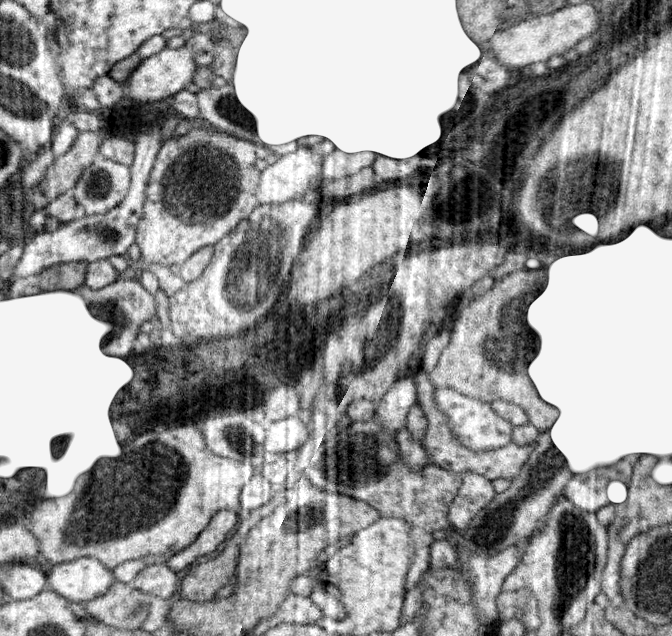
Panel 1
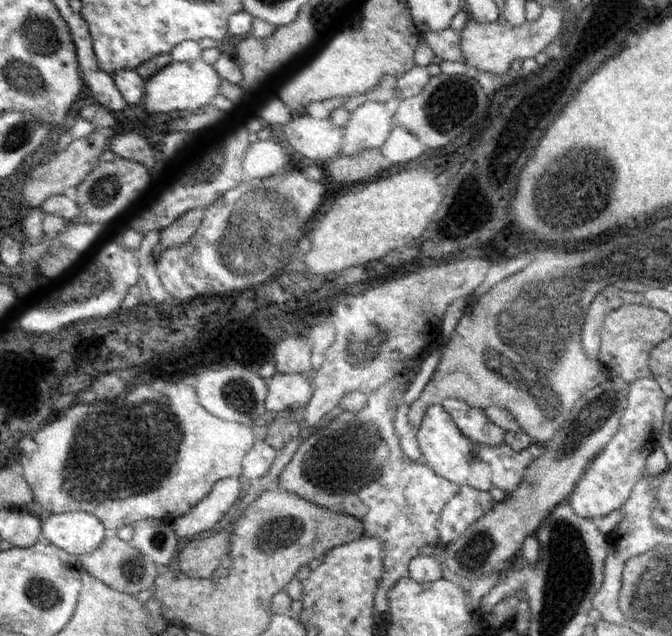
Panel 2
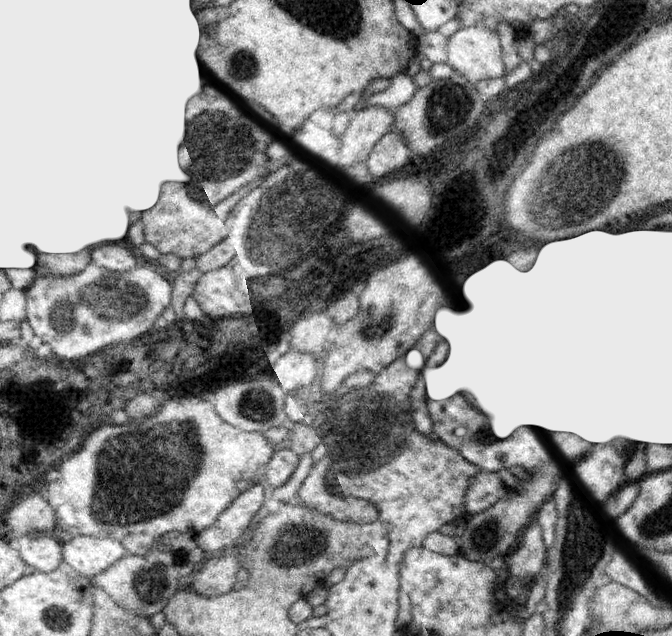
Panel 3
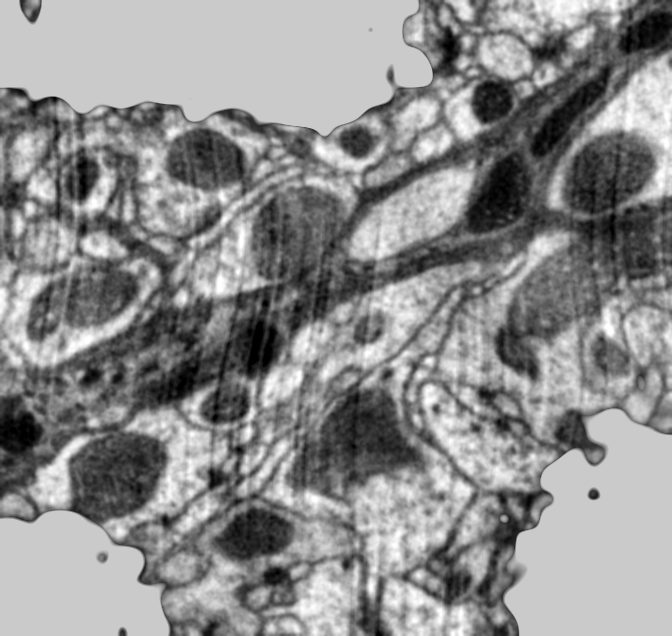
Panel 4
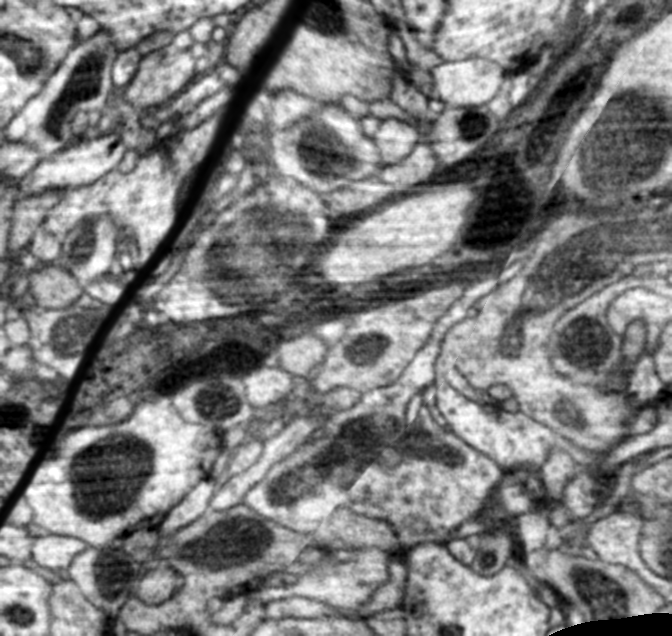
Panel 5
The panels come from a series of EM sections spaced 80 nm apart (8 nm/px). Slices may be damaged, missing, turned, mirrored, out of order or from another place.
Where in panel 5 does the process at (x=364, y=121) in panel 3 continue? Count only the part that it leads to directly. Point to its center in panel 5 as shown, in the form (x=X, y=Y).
(x=397, y=137)

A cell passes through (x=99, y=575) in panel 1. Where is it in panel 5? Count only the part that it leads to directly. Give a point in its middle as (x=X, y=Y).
(x=54, y=552)

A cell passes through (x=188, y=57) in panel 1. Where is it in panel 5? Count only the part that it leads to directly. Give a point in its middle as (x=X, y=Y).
(x=170, y=71)

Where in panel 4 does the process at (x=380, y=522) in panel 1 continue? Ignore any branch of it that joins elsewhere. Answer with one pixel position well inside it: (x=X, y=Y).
(x=325, y=603)

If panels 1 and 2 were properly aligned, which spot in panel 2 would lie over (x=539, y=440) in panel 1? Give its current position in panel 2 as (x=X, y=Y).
(x=535, y=449)

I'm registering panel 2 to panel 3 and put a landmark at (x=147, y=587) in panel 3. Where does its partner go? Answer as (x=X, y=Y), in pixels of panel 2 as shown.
(x=126, y=567)

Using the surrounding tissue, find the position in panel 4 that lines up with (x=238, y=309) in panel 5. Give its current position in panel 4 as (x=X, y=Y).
(x=277, y=278)

